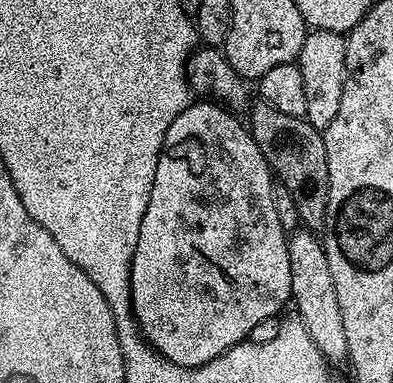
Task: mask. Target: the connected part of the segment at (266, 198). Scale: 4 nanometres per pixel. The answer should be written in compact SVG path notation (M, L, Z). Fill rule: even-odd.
M192 101L186 110L178 113L166 129L164 147L160 151L158 169L154 169L154 185L150 189L150 205L142 216L142 229L138 229L138 245L132 258L130 289L132 290L132 313L136 316L136 326L144 336L148 346L154 348L161 357L169 359L179 367L201 367L214 361L234 345L245 342L251 336L258 321L266 317L277 317L284 306L289 306L292 298L290 285L290 253L288 252L288 235L278 221L278 212L274 210L274 193L272 185L274 174L266 157L255 144L249 128L239 123L231 110L212 101Z

